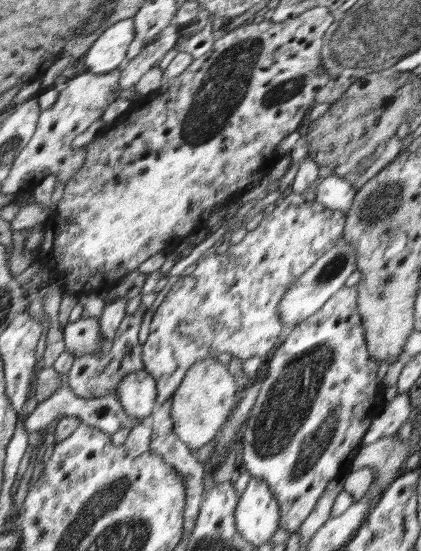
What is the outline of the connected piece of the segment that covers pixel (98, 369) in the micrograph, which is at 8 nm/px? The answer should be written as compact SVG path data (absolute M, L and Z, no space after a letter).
M152 292L142 298L141 304L137 312L126 315L121 322L119 329L113 338L111 350L105 353L103 358L97 359L92 354L87 356L79 356L75 358L73 367L69 370L68 385L69 388L81 398L100 397L101 394L113 393L119 381L131 372L143 370L143 346L139 343L139 331L142 328L144 315L148 309L152 307L152 303L157 298L157 292Z

